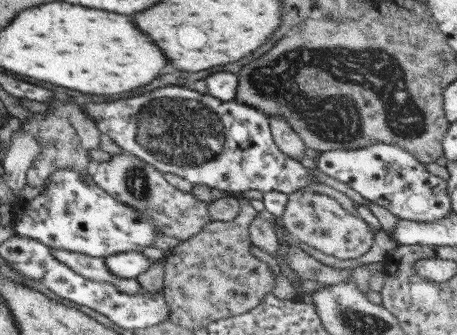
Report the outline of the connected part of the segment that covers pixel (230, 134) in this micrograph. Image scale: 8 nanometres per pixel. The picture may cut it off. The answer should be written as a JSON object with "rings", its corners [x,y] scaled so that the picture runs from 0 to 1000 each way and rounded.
{"rings":[[[370,254],[282,296],[186,313],[179,304],[177,313],[184,340],[210,361],[225,403],[239,403],[269,451],[339,496],[352,516],[383,516],[422,549],[453,549],[501,576],[554,564],[573,573],[613,570],[632,582],[691,543],[678,504],[608,445],[591,394],[589,343],[514,299],[484,301],[470,287],[440,281],[429,269]]]}

